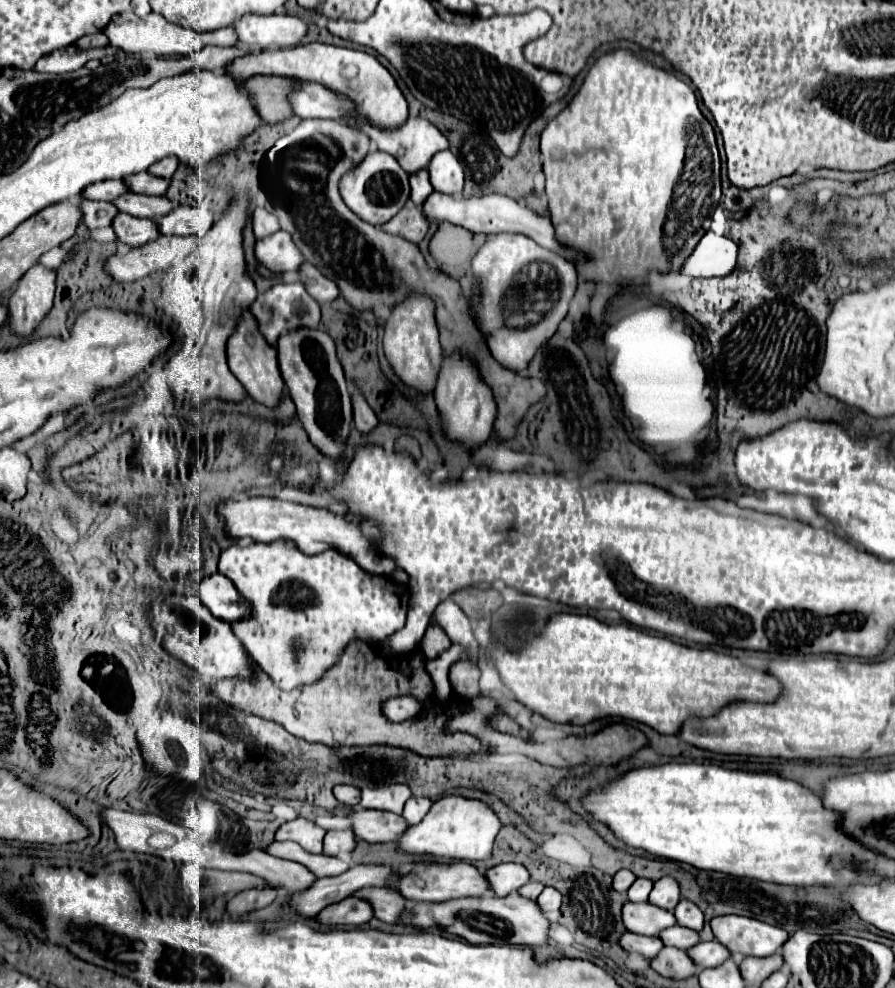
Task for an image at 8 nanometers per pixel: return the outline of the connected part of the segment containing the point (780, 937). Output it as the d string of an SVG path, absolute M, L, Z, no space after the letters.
M722 915L710 921L716 939L732 953L768 957L780 951L788 933L758 919L740 915Z

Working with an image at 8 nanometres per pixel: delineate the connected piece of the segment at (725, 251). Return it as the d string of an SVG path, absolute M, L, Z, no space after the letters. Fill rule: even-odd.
M706 231L680 267L680 273L690 277L724 277L736 265L736 251L738 247L734 241L716 235L714 231Z

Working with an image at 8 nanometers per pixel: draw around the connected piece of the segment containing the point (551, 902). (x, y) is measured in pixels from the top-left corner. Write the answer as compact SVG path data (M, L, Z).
M546 887L536 901L538 901L538 905L542 907L542 911L546 911L546 913L558 911L560 905L562 905L562 893L556 891L554 887Z

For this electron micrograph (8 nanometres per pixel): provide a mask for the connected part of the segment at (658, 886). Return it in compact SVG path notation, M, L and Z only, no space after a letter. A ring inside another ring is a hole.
M662 877L654 883L654 889L650 893L650 899L648 899L652 905L658 905L666 911L674 911L674 907L678 905L680 901L680 889L678 889L678 883L672 879L672 877Z

